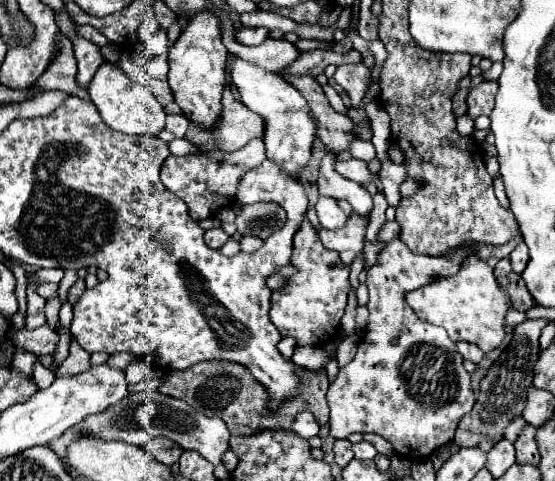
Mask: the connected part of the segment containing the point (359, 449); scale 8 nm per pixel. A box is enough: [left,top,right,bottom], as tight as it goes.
[353,441,377,459]

